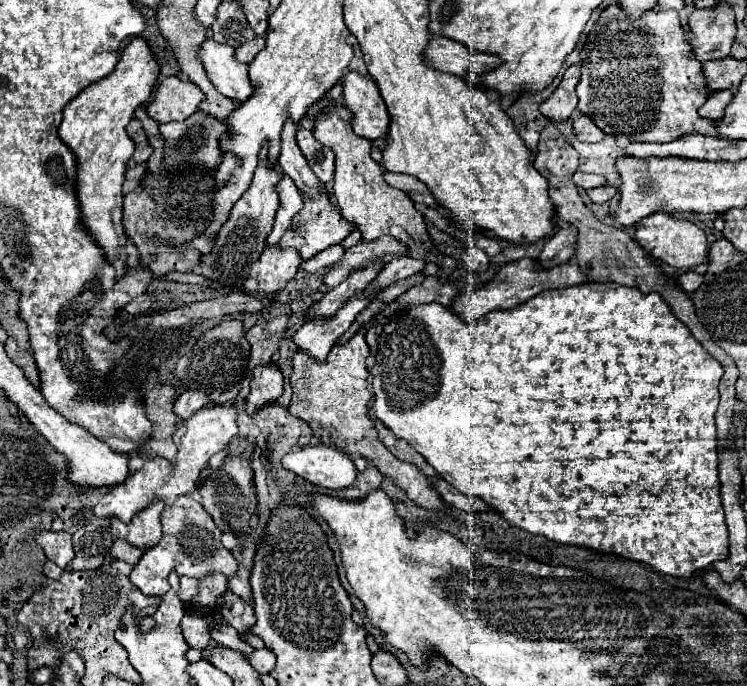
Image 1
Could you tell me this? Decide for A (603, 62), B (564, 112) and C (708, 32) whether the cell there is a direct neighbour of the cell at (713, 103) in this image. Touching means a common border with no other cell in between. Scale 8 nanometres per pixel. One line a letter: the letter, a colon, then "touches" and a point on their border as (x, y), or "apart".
A: touches (703, 116)
B: apart
C: apart

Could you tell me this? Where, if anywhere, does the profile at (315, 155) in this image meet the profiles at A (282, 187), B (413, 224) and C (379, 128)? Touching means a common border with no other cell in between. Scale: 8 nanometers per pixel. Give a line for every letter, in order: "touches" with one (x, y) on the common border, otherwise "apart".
A: apart
B: touches (329, 149)
C: apart

